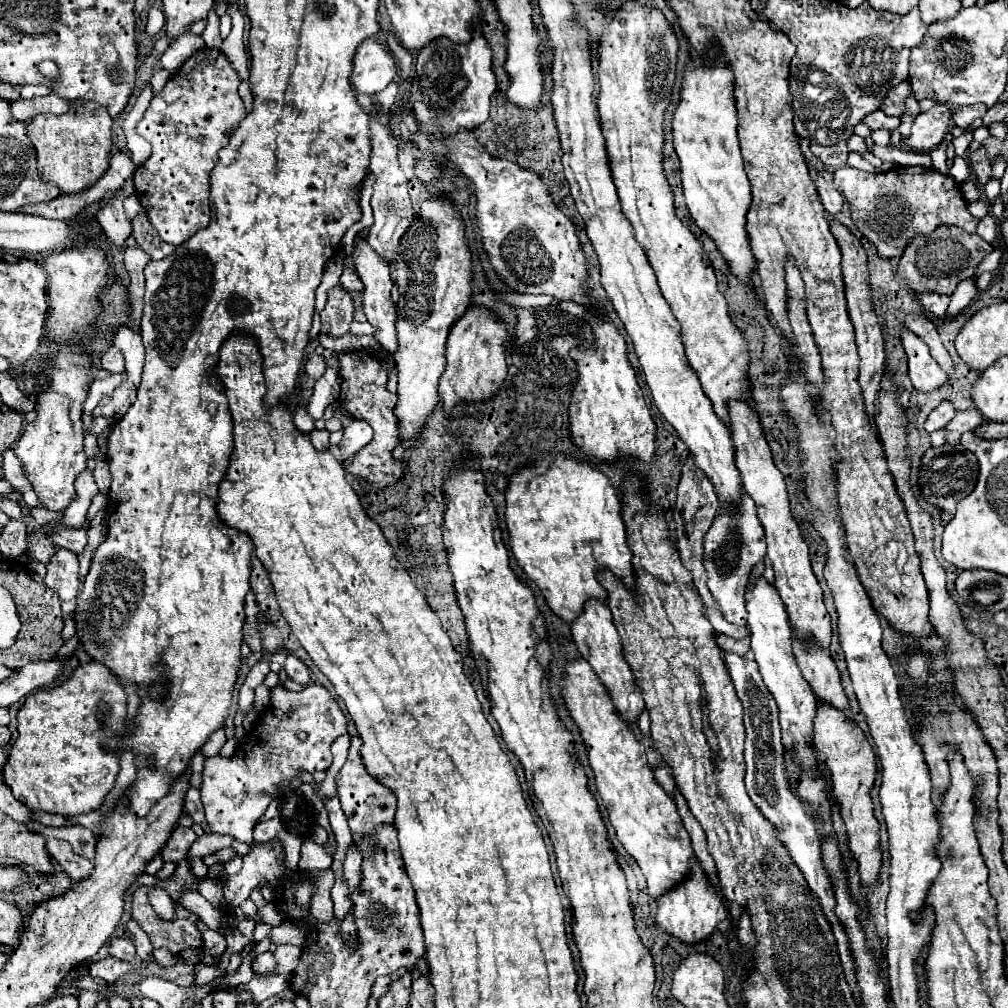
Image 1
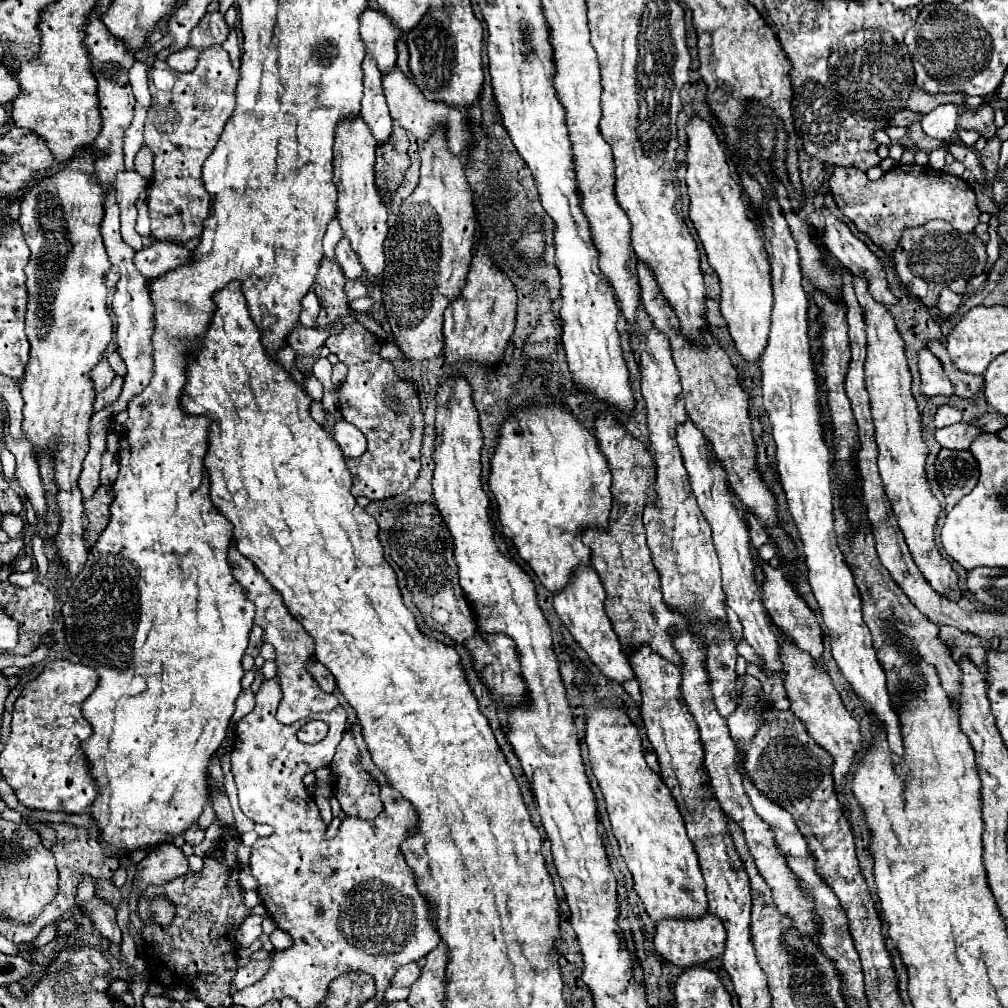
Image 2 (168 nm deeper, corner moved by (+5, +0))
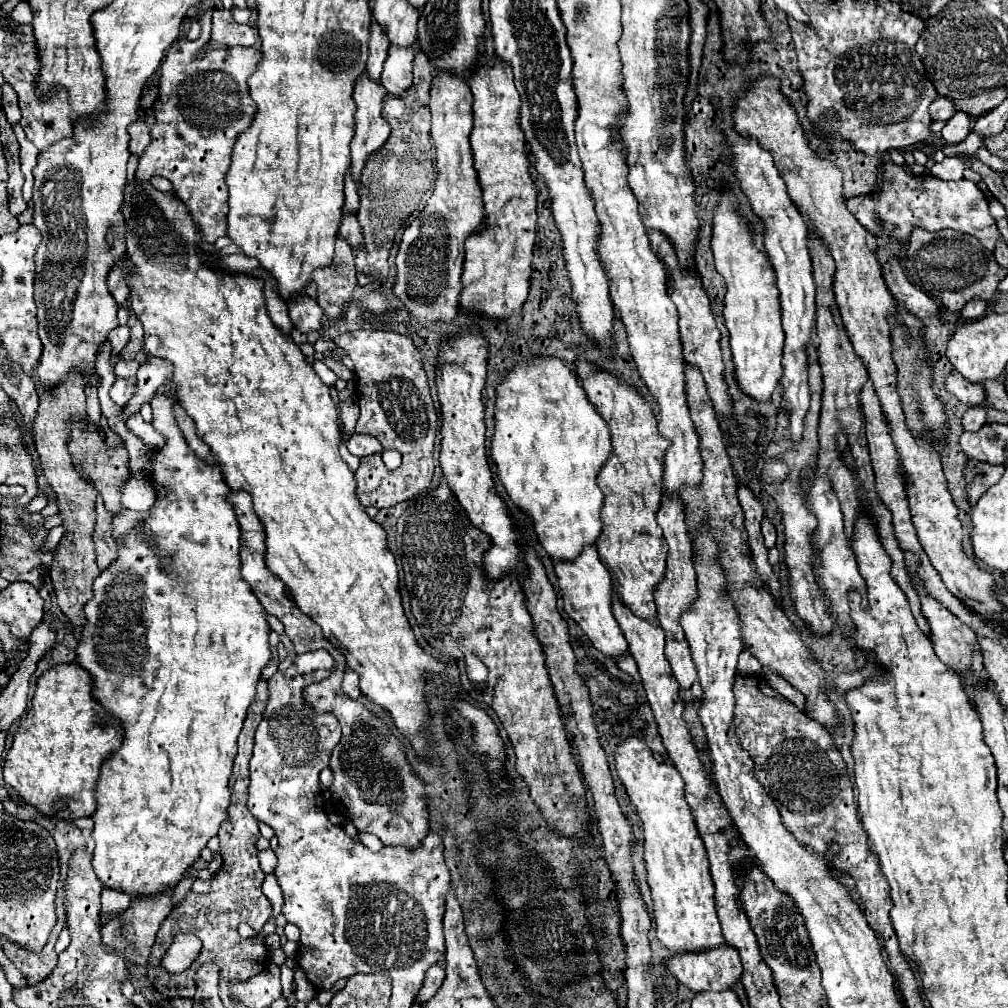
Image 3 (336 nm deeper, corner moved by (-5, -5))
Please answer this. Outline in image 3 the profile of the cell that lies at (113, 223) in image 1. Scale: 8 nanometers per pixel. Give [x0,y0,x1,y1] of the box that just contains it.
[124,357,170,419]

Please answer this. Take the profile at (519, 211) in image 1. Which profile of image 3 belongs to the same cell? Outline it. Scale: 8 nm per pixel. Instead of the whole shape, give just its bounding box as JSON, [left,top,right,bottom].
[382,45,414,95]

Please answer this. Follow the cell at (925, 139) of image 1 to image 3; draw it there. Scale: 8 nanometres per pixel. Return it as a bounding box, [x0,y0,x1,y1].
[942,111,970,143]

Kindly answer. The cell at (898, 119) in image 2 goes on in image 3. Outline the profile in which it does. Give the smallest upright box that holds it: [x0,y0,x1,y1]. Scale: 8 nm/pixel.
[932,97,958,121]

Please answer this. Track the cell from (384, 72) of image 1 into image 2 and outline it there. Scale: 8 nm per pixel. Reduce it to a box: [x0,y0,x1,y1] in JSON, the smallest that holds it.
[360,10,400,74]

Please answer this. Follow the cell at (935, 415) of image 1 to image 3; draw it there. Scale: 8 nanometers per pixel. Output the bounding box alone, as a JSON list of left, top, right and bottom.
[964,405,986,431]

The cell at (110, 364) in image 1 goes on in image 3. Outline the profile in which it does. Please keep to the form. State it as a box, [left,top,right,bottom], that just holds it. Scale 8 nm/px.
[114,359,140,377]

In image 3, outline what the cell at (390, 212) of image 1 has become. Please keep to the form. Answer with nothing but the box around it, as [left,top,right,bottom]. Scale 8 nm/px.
[366,17,390,81]

